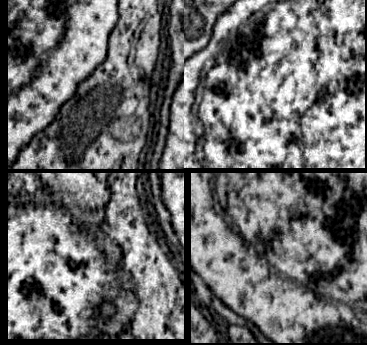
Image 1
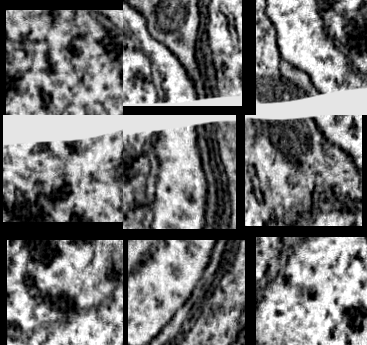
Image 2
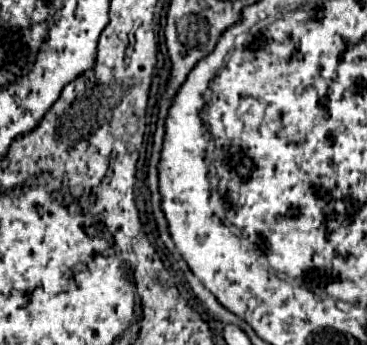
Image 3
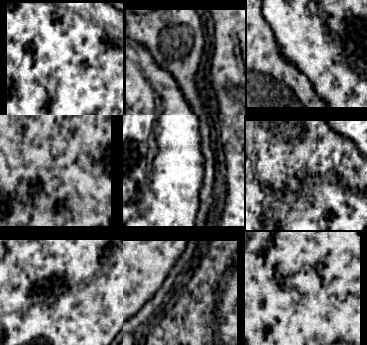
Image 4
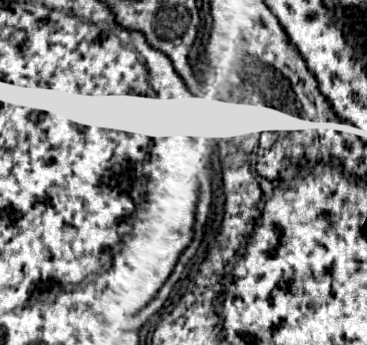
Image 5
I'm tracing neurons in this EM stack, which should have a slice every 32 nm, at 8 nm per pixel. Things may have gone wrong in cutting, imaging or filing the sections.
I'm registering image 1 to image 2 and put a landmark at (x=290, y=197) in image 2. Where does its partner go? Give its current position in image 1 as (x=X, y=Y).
(x=80, y=180)

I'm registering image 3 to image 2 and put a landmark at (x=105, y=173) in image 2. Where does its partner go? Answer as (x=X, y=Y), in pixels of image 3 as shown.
(x=266, y=170)

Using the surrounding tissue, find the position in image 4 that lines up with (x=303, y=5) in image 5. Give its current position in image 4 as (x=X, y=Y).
(x=301, y=15)

